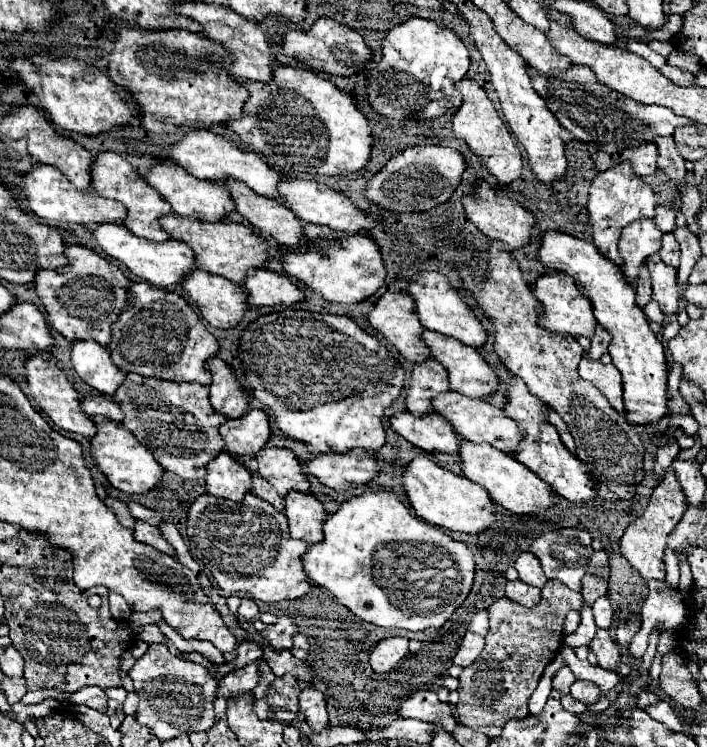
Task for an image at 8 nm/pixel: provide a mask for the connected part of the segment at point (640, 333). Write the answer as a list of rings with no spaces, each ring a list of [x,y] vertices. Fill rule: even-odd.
[[[553,229],[543,233],[537,257],[547,269],[561,271],[577,283],[579,291],[593,303],[597,323],[613,335],[609,343],[609,355],[613,359],[613,365],[623,375],[623,401],[627,421],[633,425],[657,423],[667,413],[669,399],[665,349],[651,331],[643,309],[635,303],[635,291],[625,281],[621,269],[605,259],[593,243]]]

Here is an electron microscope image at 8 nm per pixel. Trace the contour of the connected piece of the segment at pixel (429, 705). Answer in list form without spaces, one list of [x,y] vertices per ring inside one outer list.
[[[417,691],[407,701],[399,705],[401,717],[413,717],[427,723],[439,723],[447,727],[447,731],[453,731],[459,723],[455,719],[455,707],[451,703],[443,703],[437,699],[437,693],[433,691]]]

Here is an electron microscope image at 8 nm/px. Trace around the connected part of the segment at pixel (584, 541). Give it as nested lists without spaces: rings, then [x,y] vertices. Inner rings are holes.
[[[565,527],[565,529],[557,529],[557,531],[541,535],[539,539],[533,541],[529,551],[533,555],[537,555],[537,559],[543,565],[543,571],[549,579],[557,579],[557,581],[565,583],[567,587],[571,587],[573,591],[581,591],[581,579],[583,579],[587,565],[591,561],[591,555],[593,555],[591,543],[593,543],[593,537],[589,531]]]

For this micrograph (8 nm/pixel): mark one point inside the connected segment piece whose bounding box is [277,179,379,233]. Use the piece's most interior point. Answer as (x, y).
(314, 202)

